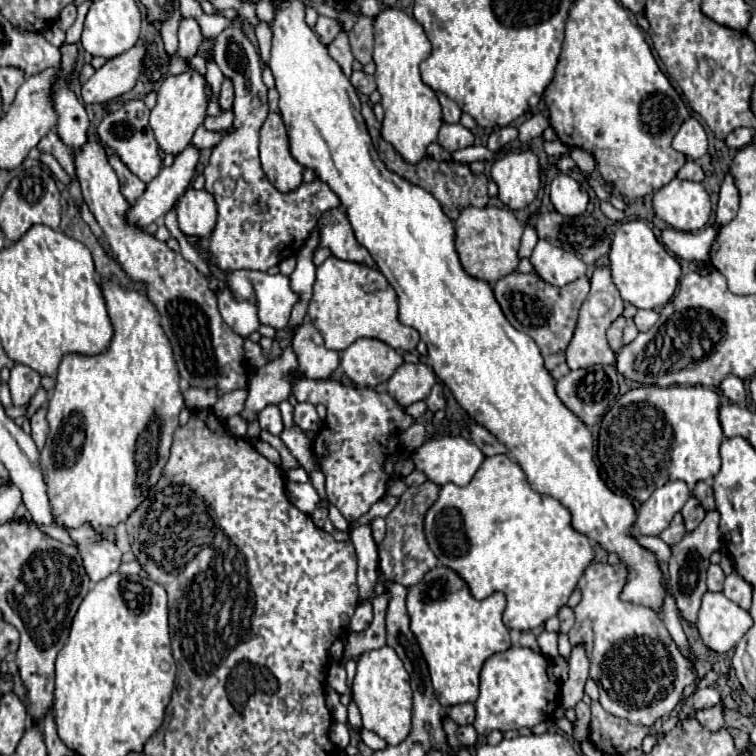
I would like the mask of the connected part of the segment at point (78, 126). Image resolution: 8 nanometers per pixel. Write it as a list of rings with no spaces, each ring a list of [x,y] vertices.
[[[57,84],[55,108],[59,114],[59,122],[57,122],[59,138],[71,150],[81,148],[81,144],[85,144],[85,140],[87,140],[89,120],[87,120],[87,112],[85,112],[83,104],[75,98],[73,90],[69,90],[65,84]]]

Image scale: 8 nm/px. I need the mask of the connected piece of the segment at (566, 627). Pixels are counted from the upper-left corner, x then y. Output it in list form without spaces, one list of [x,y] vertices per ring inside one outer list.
[[[563,606],[557,616],[559,616],[559,620],[561,620],[561,630],[559,630],[559,634],[567,634],[567,632],[573,628],[573,622],[575,622],[573,610],[571,610],[569,606]]]

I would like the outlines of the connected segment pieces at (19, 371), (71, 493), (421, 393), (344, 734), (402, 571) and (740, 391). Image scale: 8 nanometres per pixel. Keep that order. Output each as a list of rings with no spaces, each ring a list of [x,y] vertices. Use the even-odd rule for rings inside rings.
[[[15,364],[11,368],[11,378],[9,378],[13,404],[15,406],[27,404],[39,388],[39,380],[41,380],[41,376],[33,368],[29,368],[25,364]]]
[[[115,280],[101,282],[101,292],[113,324],[113,338],[101,354],[65,354],[57,370],[53,396],[47,404],[49,436],[41,450],[41,466],[49,486],[53,514],[57,522],[69,528],[91,522],[95,528],[105,530],[127,520],[129,512],[145,500],[149,488],[159,480],[183,408],[177,364],[153,302],[143,292],[123,288]]]
[[[423,362],[403,364],[387,382],[387,392],[401,404],[411,406],[413,402],[425,400],[437,382],[435,372]]]
[[[335,722],[335,724],[331,726],[331,730],[329,730],[329,738],[333,740],[333,744],[340,750],[344,750],[345,746],[349,744],[349,728],[347,728],[347,724]]]
[[[427,480],[421,486],[409,486],[401,496],[397,506],[391,510],[391,514],[385,518],[387,522],[387,536],[379,546],[379,570],[393,582],[403,584],[405,588],[417,584],[421,580],[421,576],[425,576],[425,572],[429,572],[429,568],[435,568],[437,558],[431,552],[427,540],[425,540],[425,532],[423,532],[423,520],[425,520],[425,512],[431,508],[431,504],[437,500],[439,496],[439,486],[431,480]]]
[[[735,376],[725,378],[721,382],[721,392],[723,392],[725,398],[729,398],[729,400],[733,400],[737,404],[745,404],[745,394],[747,392],[745,392],[745,386],[743,386],[743,382],[739,378],[735,378]]]

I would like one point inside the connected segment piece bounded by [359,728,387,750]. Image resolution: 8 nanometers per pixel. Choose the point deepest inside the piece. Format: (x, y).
(370, 738)

